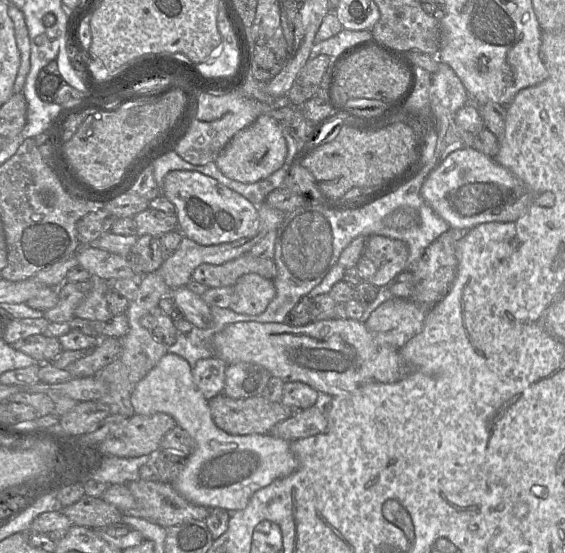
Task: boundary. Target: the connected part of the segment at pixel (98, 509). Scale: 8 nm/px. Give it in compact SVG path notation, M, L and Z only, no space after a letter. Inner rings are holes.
M83 496L71 506L63 507L62 512L73 526L85 526L91 529L122 524L123 513L102 497Z

